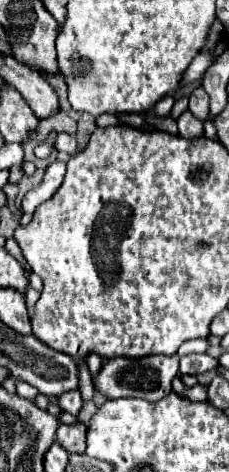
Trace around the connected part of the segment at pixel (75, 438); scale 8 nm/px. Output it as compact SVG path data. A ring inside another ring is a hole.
M82 423L60 425L56 433L56 441L68 453L84 453L86 451L86 427Z

